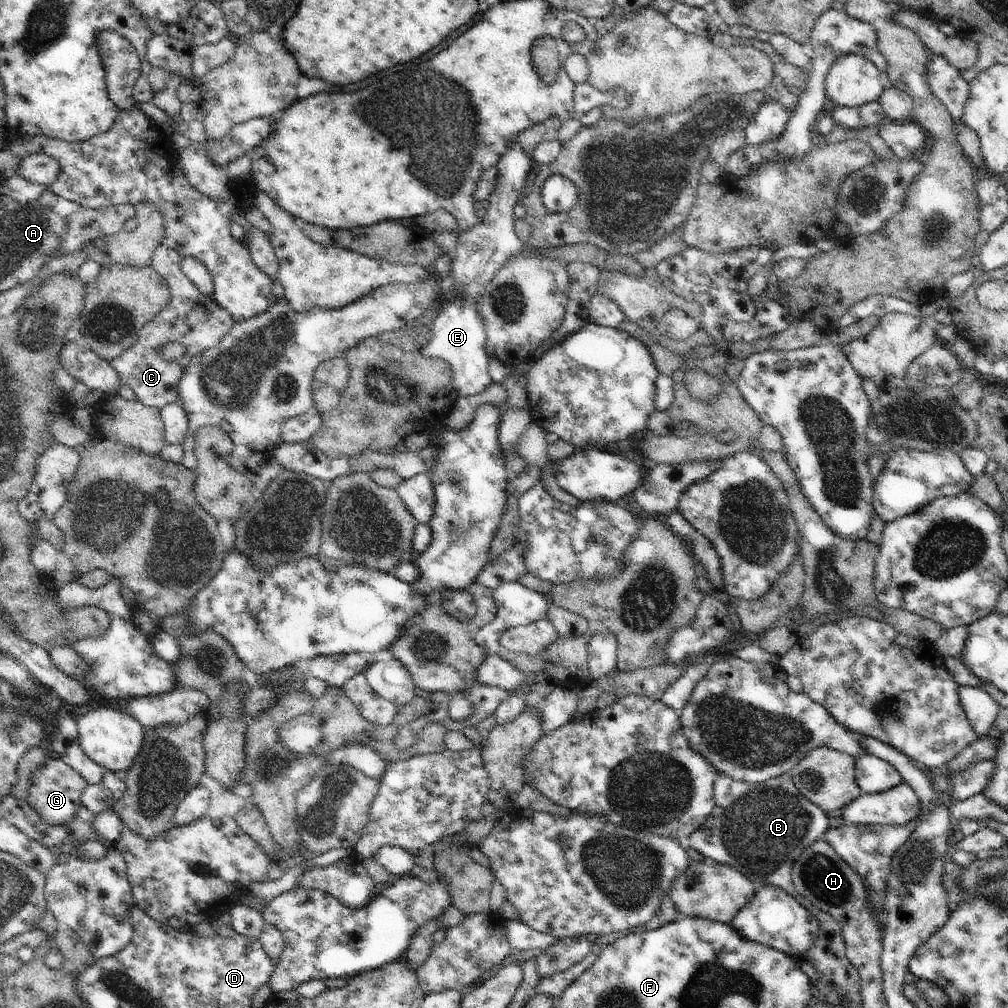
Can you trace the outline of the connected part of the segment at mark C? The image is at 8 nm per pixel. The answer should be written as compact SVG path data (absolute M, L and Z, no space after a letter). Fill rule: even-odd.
M162 243L155 248L151 267L167 280L172 294L170 302L142 327L137 341L127 351L109 362L119 380L137 394L138 401L160 410L167 404L179 402L178 383L190 359L216 346L236 324L232 315L214 300L213 295L203 295L182 272L182 259L183 256ZM172 342L184 345L186 352L178 358L161 357L161 347Z

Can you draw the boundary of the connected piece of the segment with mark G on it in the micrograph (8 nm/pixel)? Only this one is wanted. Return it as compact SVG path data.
M49 759L32 775L26 800L41 816L41 820L53 825L68 824L74 818L77 808L82 805L79 798L87 784L85 778L62 759Z

